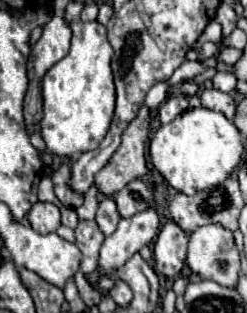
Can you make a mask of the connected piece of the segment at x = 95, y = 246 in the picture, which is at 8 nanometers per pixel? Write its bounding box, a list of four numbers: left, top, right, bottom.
[76,221,104,275]

